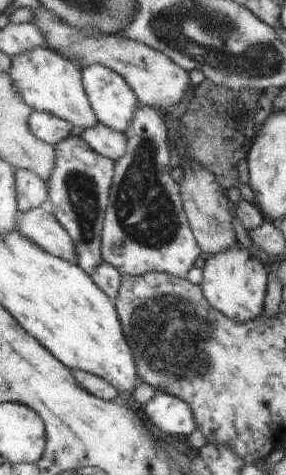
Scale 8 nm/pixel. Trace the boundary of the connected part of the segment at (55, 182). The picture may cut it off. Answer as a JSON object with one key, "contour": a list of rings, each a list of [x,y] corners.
{"contour":[[[69,135],[55,146],[56,159],[48,182],[47,207],[69,234],[77,253],[77,266],[89,276],[101,264],[102,224],[114,175],[114,160],[97,154],[82,138]]]}

